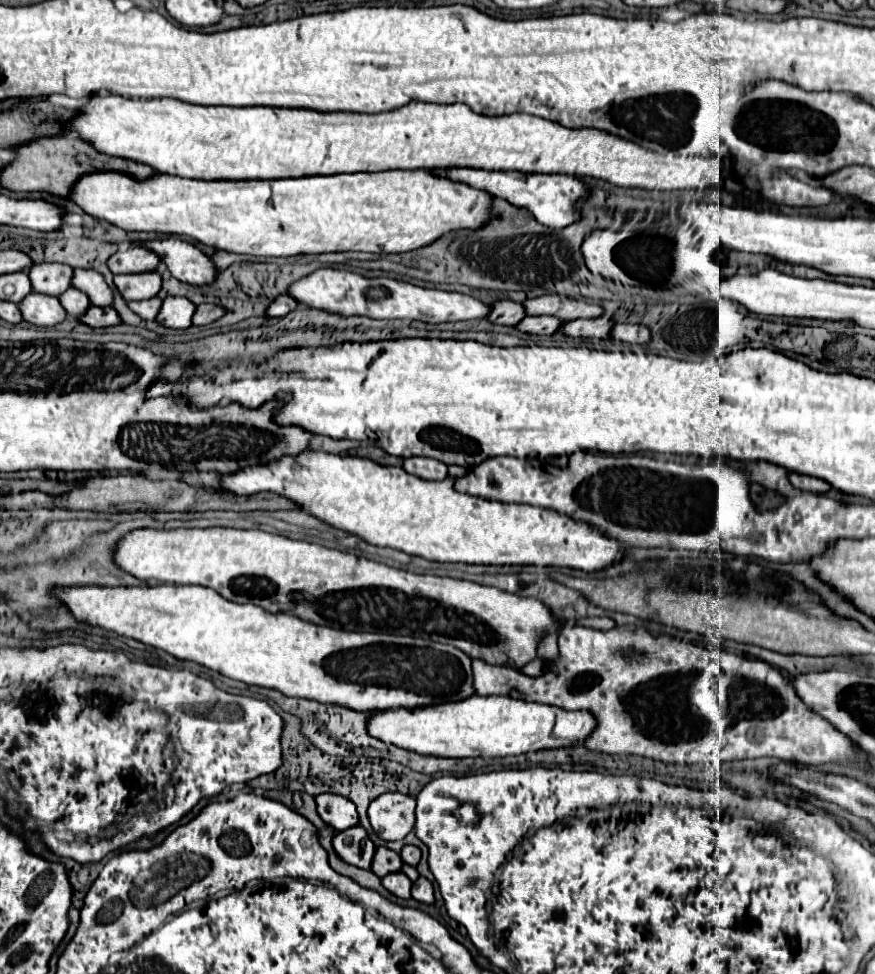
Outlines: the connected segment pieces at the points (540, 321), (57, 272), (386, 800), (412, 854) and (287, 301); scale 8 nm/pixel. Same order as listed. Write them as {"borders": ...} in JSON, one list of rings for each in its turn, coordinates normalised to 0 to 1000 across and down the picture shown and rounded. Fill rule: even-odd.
{"borders":[[[[601,325],[590,334],[590,338],[606,344],[631,344],[640,338],[640,334],[642,330],[633,325]]],[[[46,270],[34,274],[37,297],[48,303],[71,303],[80,295],[82,274],[71,270]]],[[[439,814],[421,829],[427,855],[439,863],[459,863],[473,851],[473,820],[459,814]]],[[[464,868],[457,878],[459,878],[462,886],[466,886],[466,888],[471,888],[471,890],[475,890],[478,884],[480,884],[480,872],[473,870],[473,868]]],[[[320,303],[318,307],[313,307],[313,311],[306,313],[304,325],[325,325],[331,319],[336,319],[338,313],[341,311],[336,311],[336,307],[331,307],[331,303]]]]}

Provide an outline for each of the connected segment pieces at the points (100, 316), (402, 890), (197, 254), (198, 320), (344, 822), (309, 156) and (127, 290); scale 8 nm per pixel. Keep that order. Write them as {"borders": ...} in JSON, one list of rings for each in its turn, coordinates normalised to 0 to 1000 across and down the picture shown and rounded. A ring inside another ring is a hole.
{"borders":[[[[103,315],[94,325],[89,325],[91,332],[101,334],[101,336],[126,336],[126,334],[135,334],[137,325],[128,315]]],[[[441,898],[441,902],[437,902],[437,909],[453,921],[457,923],[469,923],[469,913],[471,913],[471,905],[462,898]]],[[[194,243],[185,247],[169,247],[165,254],[176,258],[203,289],[213,289],[217,293],[238,293],[247,282],[242,266],[210,245]]],[[[226,313],[224,321],[219,325],[219,334],[238,334],[238,332],[251,328],[254,323],[256,323],[256,319],[249,313]]],[[[370,814],[361,818],[361,824],[363,837],[370,841],[370,845],[382,849],[384,853],[393,853],[409,847],[409,835],[405,824],[400,824],[400,820]]],[[[107,98],[103,100],[103,106],[94,112],[94,118],[85,124],[85,134],[94,143],[103,143],[112,155],[121,155],[121,159],[133,159],[142,163],[151,163],[165,169],[176,171],[183,178],[190,180],[203,180],[213,184],[231,184],[231,186],[286,186],[286,184],[329,184],[329,182],[354,182],[354,180],[386,180],[386,178],[427,178],[427,176],[446,176],[446,174],[519,174],[519,171],[537,171],[537,174],[555,174],[555,176],[594,176],[594,178],[645,178],[656,182],[679,182],[695,186],[706,192],[729,192],[741,196],[773,196],[773,194],[802,194],[807,192],[807,163],[805,161],[770,161],[770,159],[757,159],[738,155],[720,145],[702,143],[702,139],[688,139],[688,134],[651,134],[647,130],[638,130],[638,126],[629,126],[624,122],[587,116],[576,120],[555,120],[537,114],[537,110],[521,106],[521,108],[494,108],[473,104],[462,110],[430,116],[430,118],[416,118],[416,116],[363,116],[354,112],[320,112],[320,110],[233,110],[222,106],[210,106],[203,102],[142,102],[137,98]]],[[[183,280],[130,282],[130,293],[144,309],[162,309],[181,303],[185,286],[183,286]]]]}

